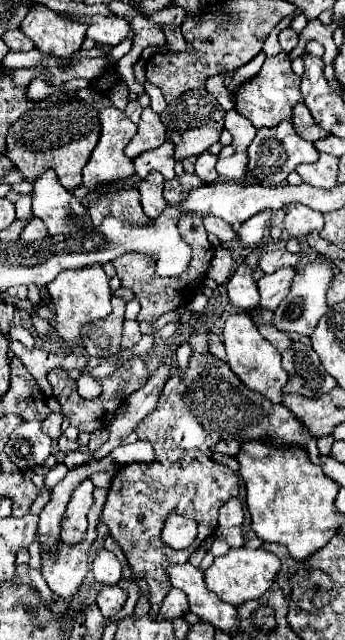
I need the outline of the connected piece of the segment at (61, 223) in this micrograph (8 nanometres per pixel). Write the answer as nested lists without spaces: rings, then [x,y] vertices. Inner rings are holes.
[[[47,170],[43,172],[35,182],[33,182],[33,192],[31,192],[31,200],[33,200],[33,216],[41,218],[47,224],[47,230],[51,236],[55,234],[69,234],[69,232],[77,232],[85,226],[87,220],[87,210],[85,204],[81,200],[77,200],[69,190],[65,190],[59,182],[55,172]]]

